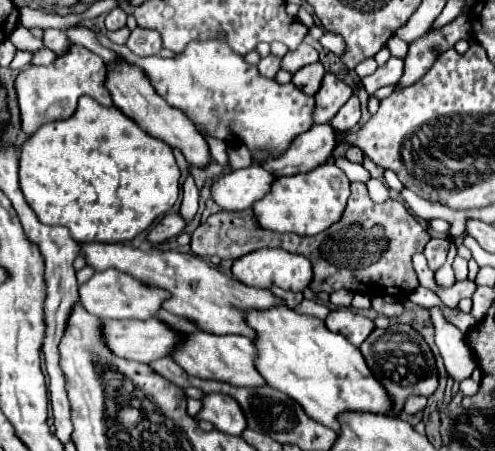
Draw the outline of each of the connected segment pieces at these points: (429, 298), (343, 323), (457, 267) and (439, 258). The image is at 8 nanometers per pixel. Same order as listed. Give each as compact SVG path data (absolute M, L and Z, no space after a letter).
M418 287L416 291L412 291L410 301L414 301L416 305L422 305L422 307L432 307L432 305L438 305L440 303L440 297L434 291L430 291L430 289Z
M336 309L326 317L326 327L334 333L342 333L352 345L360 347L376 325L372 319L358 315L350 309Z
M454 257L454 263L452 263L452 269L454 269L454 273L456 273L456 279L458 281L464 281L466 277L468 277L468 261L466 259L462 259L462 257Z
M430 239L426 249L424 249L424 255L428 259L428 267L432 271L438 271L444 263L446 263L446 255L448 255L448 249L450 249L450 241L448 239Z

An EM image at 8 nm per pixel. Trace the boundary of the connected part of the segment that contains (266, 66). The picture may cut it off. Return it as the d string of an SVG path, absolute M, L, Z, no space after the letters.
M272 53L266 55L266 57L262 57L260 63L258 63L258 69L260 69L260 73L264 77L274 77L278 73L278 69L280 69L280 57L276 57Z

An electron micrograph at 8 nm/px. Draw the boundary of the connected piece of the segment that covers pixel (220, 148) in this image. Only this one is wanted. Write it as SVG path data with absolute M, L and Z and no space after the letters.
M206 137L208 145L210 145L210 153L214 157L214 161L218 165L222 165L224 169L230 169L230 163L228 163L228 153L226 153L226 143L224 141L218 141L218 139L210 139Z

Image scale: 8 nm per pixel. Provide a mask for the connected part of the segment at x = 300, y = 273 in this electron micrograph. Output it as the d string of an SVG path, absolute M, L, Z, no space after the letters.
M260 249L234 261L232 275L250 287L270 289L272 285L302 291L312 277L312 265L306 257L284 249Z

